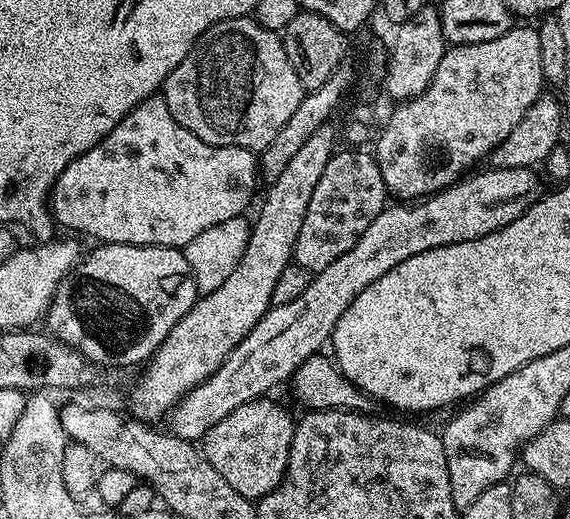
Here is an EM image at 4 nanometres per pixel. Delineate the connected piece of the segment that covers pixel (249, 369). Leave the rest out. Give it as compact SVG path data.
M489 167L487 171L465 175L450 187L417 199L415 202L392 202L385 206L354 242L354 246L350 247L350 250L346 250L341 257L335 258L334 262L325 269L317 271L312 277L310 286L306 286L306 290L300 297L294 298L294 302L286 302L269 308L267 314L256 323L254 330L250 330L250 334L246 334L246 338L238 342L238 346L228 355L226 362L222 362L222 366L218 366L214 374L210 374L201 384L194 386L194 390L186 393L184 399L179 400L172 407L170 432L178 438L191 442L203 441L210 426L214 426L214 422L222 422L222 418L226 418L230 410L251 400L267 397L271 393L268 391L278 387L283 380L284 383L291 381L292 375L302 366L302 362L317 355L323 349L320 347L323 344L325 347L331 341L334 326L338 326L338 318L346 314L350 302L354 302L354 298L358 298L358 294L362 294L362 290L366 290L370 282L378 282L382 274L394 270L398 262L406 262L406 258L414 258L414 254L422 254L431 248L441 248L458 242L470 242L474 238L482 238L494 230L504 228L510 222L514 222L514 218L526 212L542 195L539 171L530 168L494 167Z

